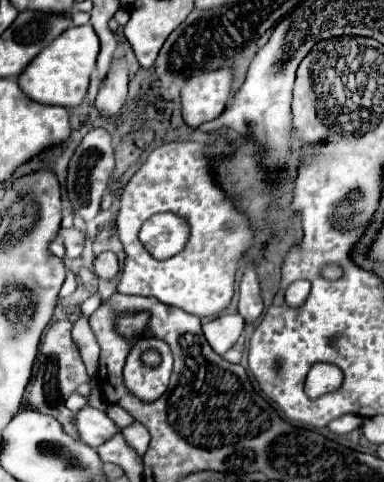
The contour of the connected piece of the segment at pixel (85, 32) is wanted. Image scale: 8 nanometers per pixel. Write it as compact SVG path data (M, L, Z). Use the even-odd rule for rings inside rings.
M81 25L81 27L69 27L63 31L31 65L19 75L17 83L23 89L27 97L31 97L37 103L49 103L49 105L61 105L61 107L77 107L85 101L89 77L95 69L99 55L99 37L93 31L93 27Z

